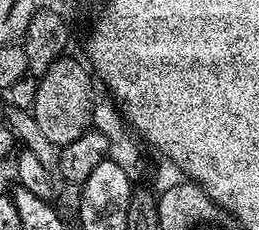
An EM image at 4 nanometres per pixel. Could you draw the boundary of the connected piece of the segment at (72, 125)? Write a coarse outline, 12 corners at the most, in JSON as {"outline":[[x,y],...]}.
{"outline":[[57,58],[32,108],[60,149],[91,130],[95,80],[81,58]]}

